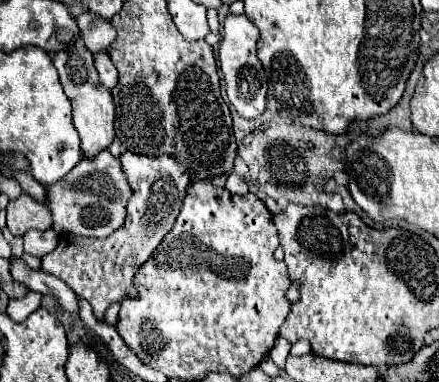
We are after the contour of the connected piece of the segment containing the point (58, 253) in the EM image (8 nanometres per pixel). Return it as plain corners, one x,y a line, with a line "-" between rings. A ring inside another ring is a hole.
125,152
119,156
123,170
129,178
129,186
133,186
133,198
127,206
125,226
115,230
107,238
83,238
75,234
63,234
53,252
43,256
41,270
61,278
71,290
87,298
93,306
93,314
103,320
103,314
109,304
121,302
125,296
133,298
133,274
137,266
145,262
159,246
161,238
173,226
181,202
187,194
187,186
191,182
189,172
183,164
177,162
175,156
145,156

